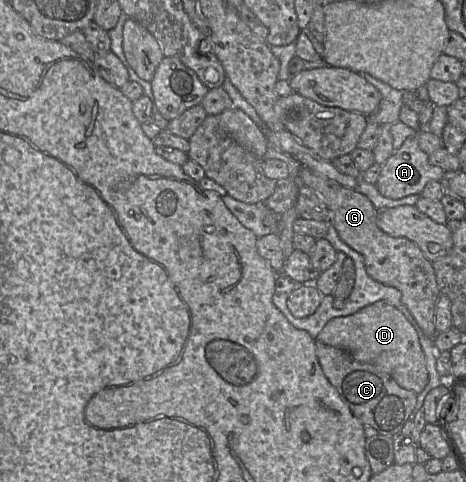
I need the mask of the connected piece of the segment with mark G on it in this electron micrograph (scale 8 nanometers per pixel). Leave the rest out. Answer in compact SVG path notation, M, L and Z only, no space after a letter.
M305 167L300 169L298 183L312 189L320 197L340 239L362 255L367 273L374 280L398 289L402 303L409 309L423 333L433 339L437 335L435 307L441 292L432 262L424 256L421 249L406 238L393 237L383 232L376 224L377 210L372 202L355 189L344 187Z

